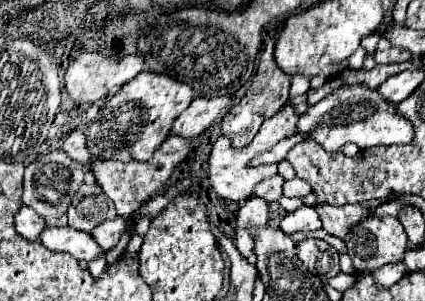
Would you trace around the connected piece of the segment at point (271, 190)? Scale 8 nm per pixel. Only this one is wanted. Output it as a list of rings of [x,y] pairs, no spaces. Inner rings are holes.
[[[275,175],[275,177],[265,179],[263,183],[259,183],[259,187],[255,187],[253,195],[259,195],[259,197],[267,199],[269,203],[271,203],[271,201],[277,201],[277,197],[281,197],[279,189],[283,187],[283,183],[285,183],[285,179],[279,177],[279,175]]]

